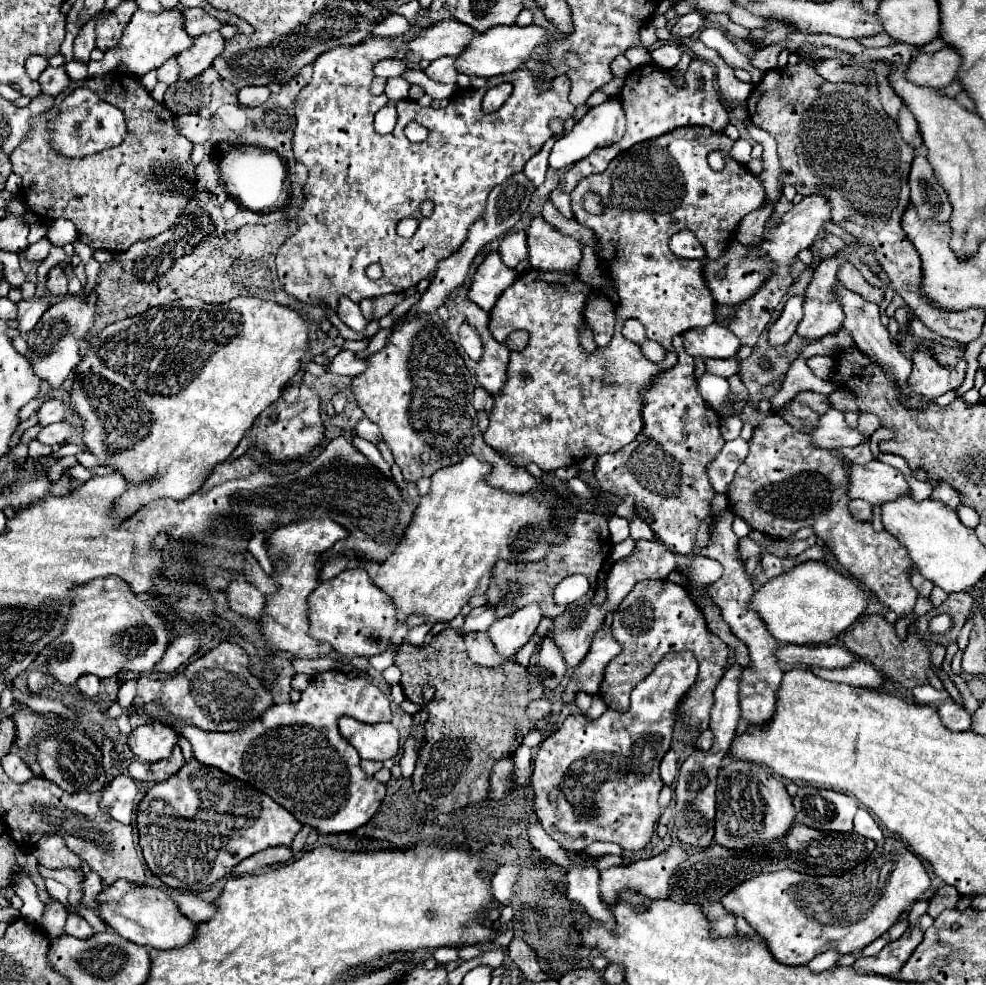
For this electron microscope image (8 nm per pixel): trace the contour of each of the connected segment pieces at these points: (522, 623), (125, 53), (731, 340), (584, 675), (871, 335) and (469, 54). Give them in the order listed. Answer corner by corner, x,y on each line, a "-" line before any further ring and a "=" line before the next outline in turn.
530,604
506,618
500,618
498,622
494,622
486,634
490,636
496,652
502,658
510,658
514,656
536,632
540,622
540,606
538,604
=
180,6
174,8
174,10
164,10
162,14
152,14
152,12
136,10
132,20
130,20
130,24
126,26
120,42
114,48
106,50
102,60
88,64
88,76
110,74
120,64
124,64
130,74
144,76
146,72
160,68
168,58
178,56
180,52
190,48
190,42
192,42
192,38
184,32
184,26
182,26
=
710,324
706,328
688,330
684,336
684,350
690,356
700,358
732,358
740,342
730,330
722,324
=
604,626
600,630
596,630
590,652
586,654
582,664
572,674
578,680
576,692
584,692
588,696
598,694
598,688
600,688
602,678
604,678
604,670
606,670
608,662
612,658
616,658
620,652
622,652
622,646
612,636
610,630
606,630
=
838,284
838,286
836,286
836,292
838,292
838,300
840,300
842,308
844,308
844,324
842,324
842,326
852,334
856,346
858,346
864,354
868,354
870,358
874,358
874,362
878,362
878,364
886,370
886,374
894,378
896,386
902,390
902,388
906,386
906,378
910,376
912,362
898,350
896,342
890,338
886,326
882,326
880,316
878,316
878,304
864,300
860,294
854,294
854,292
848,290
844,284
=
516,24
512,26
492,26
490,30
476,34
474,40
454,58
456,62
456,70
466,74
466,76
482,76
482,78
490,78
490,76
498,76
498,74
508,74
510,70
518,70
524,66
524,62
530,58
532,48
536,48
538,44
546,42
548,34
546,30
542,30
540,26
526,26
520,28

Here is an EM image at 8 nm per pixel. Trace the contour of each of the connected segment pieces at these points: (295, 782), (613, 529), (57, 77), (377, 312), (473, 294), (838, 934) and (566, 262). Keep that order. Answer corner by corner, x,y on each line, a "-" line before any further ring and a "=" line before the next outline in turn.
330,670
330,672
316,674
310,680
308,688
302,692
300,702
274,704
262,714
262,718
254,720
252,724
236,732
204,732
180,722
176,722
176,730
178,734
182,734
192,742
194,756
198,762
220,768
222,772
242,782
248,782
256,790
268,794
274,802
278,802
290,814
294,814
300,824
310,826
320,834
342,834
366,826
386,796
386,786
380,784
374,776
364,774
364,770
360,768
360,758
356,748
342,738
338,730
338,720
342,716
350,716
364,724
390,722
392,720
390,700
368,678
354,676
350,680
346,674
338,670
336,672
=
612,516
612,518
608,520
608,526
610,526
610,538
612,538
614,544
618,544
618,542
622,542
622,540
626,540
626,538
630,536
630,534
628,534
630,522
628,522
626,518
=
48,66
48,68
42,72
42,76
38,78
38,82
40,82
42,94
56,96
56,94
60,94
62,90
66,90
66,88
68,88
70,78
68,78
68,74
66,74
64,66
58,66
58,68
=
388,294
388,296
382,296
382,298
376,298
372,300
374,302
374,314
372,314
372,320
380,320
382,316
386,316
398,302
404,300
404,294
=
490,252
472,276
468,298
482,310
490,312
502,290
506,290
516,280
516,270
502,264
498,252
=
886,838
852,872
842,876
808,876
792,870
760,874
726,894
722,904
746,918
780,964
802,966
826,950
860,952
886,934
928,888
930,876
918,856
908,852
902,840
=
538,216
528,228
528,254
534,270
576,274
582,260
582,244
560,234
548,222
544,222
542,216

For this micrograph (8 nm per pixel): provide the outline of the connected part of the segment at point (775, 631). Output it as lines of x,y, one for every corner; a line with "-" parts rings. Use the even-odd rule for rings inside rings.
804,562
778,578
768,580
758,592
754,592
748,608
762,618
766,630
770,630
780,644
812,646
826,644
852,626
866,610
866,604
866,594
850,578
824,562

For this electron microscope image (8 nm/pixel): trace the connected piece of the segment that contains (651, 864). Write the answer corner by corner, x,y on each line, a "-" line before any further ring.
674,842
666,852
648,858
648,860
636,860
630,866
614,866
614,868
606,868
600,870
600,898
606,904
616,904
618,902
618,894
622,894
624,890
634,890
638,894
642,894
644,902
654,902
660,898
666,898
666,890
670,890
670,874
674,874
674,870
678,870
678,866
688,858
686,846
682,846
682,842

